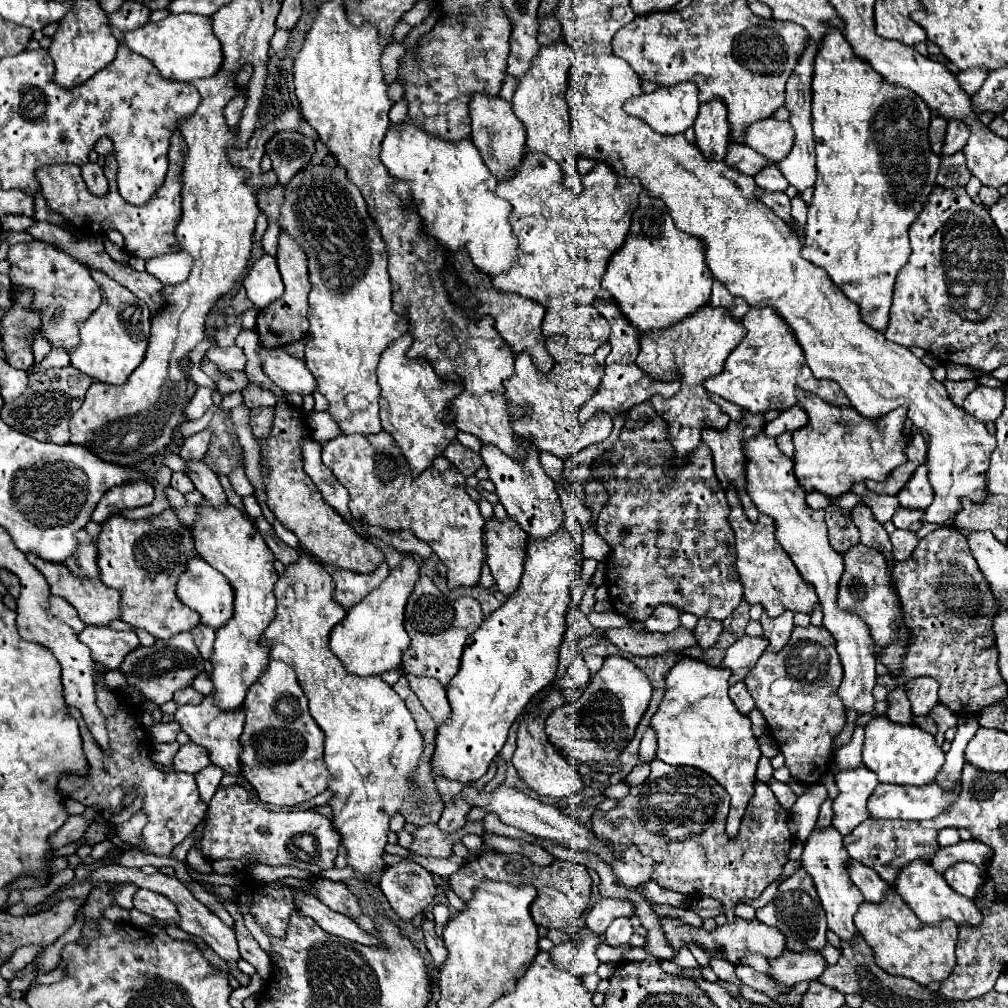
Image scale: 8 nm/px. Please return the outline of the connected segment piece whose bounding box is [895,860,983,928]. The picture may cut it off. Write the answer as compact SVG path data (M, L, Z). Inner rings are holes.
M915 862L909 864L909 868L903 868L903 872L899 874L899 880L895 882L895 890L901 894L901 898L905 900L905 904L917 914L917 918L925 924L937 924L945 918L951 918L957 926L979 926L983 922L983 914L981 910L975 906L975 902L971 898L959 896L945 880L941 874L937 874L929 862Z

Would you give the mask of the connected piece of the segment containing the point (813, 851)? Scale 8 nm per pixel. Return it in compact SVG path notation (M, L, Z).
M829 826L825 830L813 830L811 832L811 836L805 844L805 850L803 850L801 866L813 878L821 906L827 914L827 928L831 932L835 932L843 942L855 942L857 940L857 928L853 924L853 916L865 898L859 892L859 888L855 888L851 884L851 878L847 876L847 870L845 870L847 860L849 860L849 856L847 856L847 850L843 848L843 838L839 836L839 832L835 832L833 826Z

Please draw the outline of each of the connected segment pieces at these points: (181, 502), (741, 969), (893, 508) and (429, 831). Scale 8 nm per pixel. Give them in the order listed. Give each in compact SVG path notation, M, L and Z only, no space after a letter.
M165 488L165 496L167 496L167 502L173 506L173 508L183 508L187 502L185 502L185 498L183 498L183 494L179 492L179 490L175 490L175 488Z
M747 964L735 966L735 974L737 974L737 978L739 978L743 984L747 984L747 986L763 992L763 994L767 994L769 998L777 998L781 992L787 992L787 990L789 990L789 988L783 988L781 984L775 984L773 980L769 980L769 976L753 970L753 968L747 966Z
M857 484L855 494L859 494L863 498L863 502L873 510L873 516L877 522L889 522L899 508L897 496L877 496L877 494L869 492L865 488L865 484Z
M483 821L467 822L467 824L453 834L445 834L439 830L437 824L427 824L415 830L413 842L411 842L411 854L417 856L435 856L435 858L447 858L451 856L453 842L461 840L465 835L473 833L481 836L484 832Z

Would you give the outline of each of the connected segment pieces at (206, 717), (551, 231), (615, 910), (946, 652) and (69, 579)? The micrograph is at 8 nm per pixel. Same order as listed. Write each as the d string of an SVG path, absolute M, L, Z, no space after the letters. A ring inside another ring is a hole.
M209 694L201 700L201 704L179 706L179 710L175 712L175 720L181 724L183 732L187 732L191 736L191 740L195 744L209 750L211 762L215 766L221 766L227 774L239 774L239 736L243 732L243 722L245 722L243 706L235 712L225 712L225 710L217 708L215 696Z
M527 152L521 168L509 180L499 182L497 194L513 206L511 226L513 234L519 240L517 256L519 262L505 274L493 276L495 290L503 294L525 296L537 304L545 306L543 318L543 336L565 336L567 346L579 354L593 354L609 338L609 324L599 316L593 302L601 294L601 276L605 274L609 258L623 246L625 236L631 226L631 216L639 206L641 184L635 178L621 178L611 172L609 164L597 162L597 166L583 176L583 192L579 196L571 194L561 182L561 170L555 160L541 152Z
M603 898L599 900L589 912L587 912L587 928L593 932L605 932L607 926L619 918L619 916L627 916L633 918L633 904L627 900L611 900L611 898Z
M937 528L923 540L919 540L919 546L905 562L895 564L893 576L899 584L899 600L905 614L905 624L911 632L911 642L907 646L901 676L877 678L875 700L885 700L891 688L917 676L935 678L941 684L939 702L961 716L977 714L987 704L993 704L995 700L1003 700L1007 696L1007 684L999 680L999 668L995 660L995 636L991 636L991 608L995 608L995 596L987 592L987 582L983 580L983 574L979 572L975 558L969 552L971 550L967 546L967 538L959 536L955 528Z
M27 552L27 560L45 576L47 584L51 586L51 594L55 594L59 598L65 598L71 606L75 606L79 618L85 624L89 624L89 626L107 626L109 622L113 622L113 620L117 620L121 616L121 612L119 612L119 600L121 600L119 592L111 590L111 588L105 588L105 584L99 578L75 576L65 564L47 562L47 560L39 558L33 552Z

